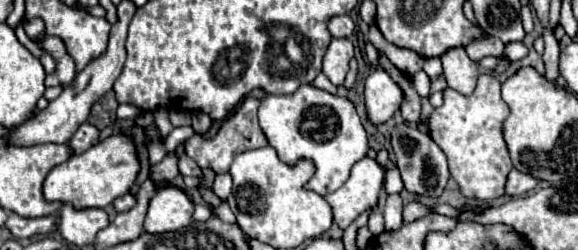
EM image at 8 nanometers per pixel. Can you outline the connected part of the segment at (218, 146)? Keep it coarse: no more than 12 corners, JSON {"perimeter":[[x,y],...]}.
{"perimeter":[[244,98],[216,138],[186,140],[200,168],[228,172],[238,154],[268,144],[260,100]]}

